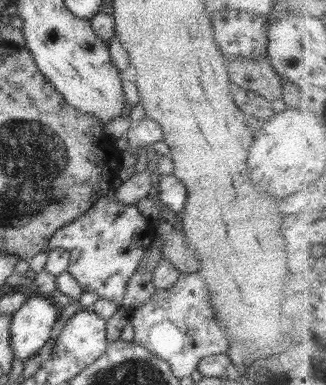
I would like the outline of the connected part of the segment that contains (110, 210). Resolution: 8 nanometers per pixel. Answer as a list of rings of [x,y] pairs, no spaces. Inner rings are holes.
[[[112,193],[101,197],[94,205],[54,232],[45,253],[64,249],[69,254],[67,272],[76,279],[83,291],[92,291],[100,299],[113,301],[123,307],[128,280],[140,267],[150,244],[158,237],[156,224],[147,218],[136,206],[118,203]]]

